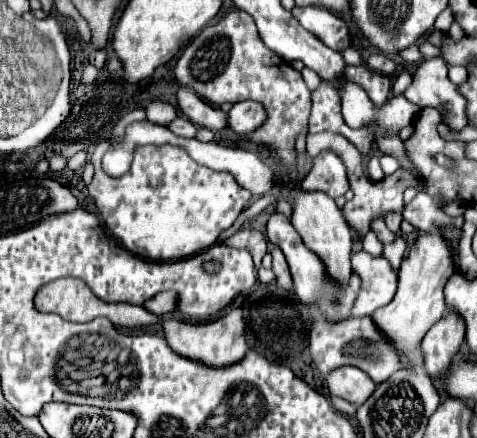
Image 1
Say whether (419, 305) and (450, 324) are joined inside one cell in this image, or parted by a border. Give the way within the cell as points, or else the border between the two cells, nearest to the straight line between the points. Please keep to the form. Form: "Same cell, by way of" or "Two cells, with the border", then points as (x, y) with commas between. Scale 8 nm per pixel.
Two cells, with the border (424, 367), (423, 337), (425, 337), (427, 331), (437, 321), (440, 321), (446, 315), (446, 310), (448, 309)

